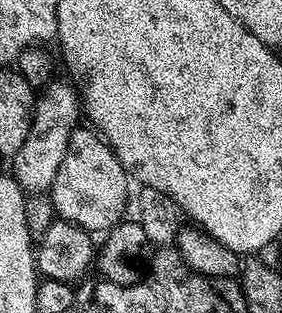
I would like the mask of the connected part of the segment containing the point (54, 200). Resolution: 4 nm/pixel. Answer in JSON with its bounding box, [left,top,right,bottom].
[49,129,129,233]

